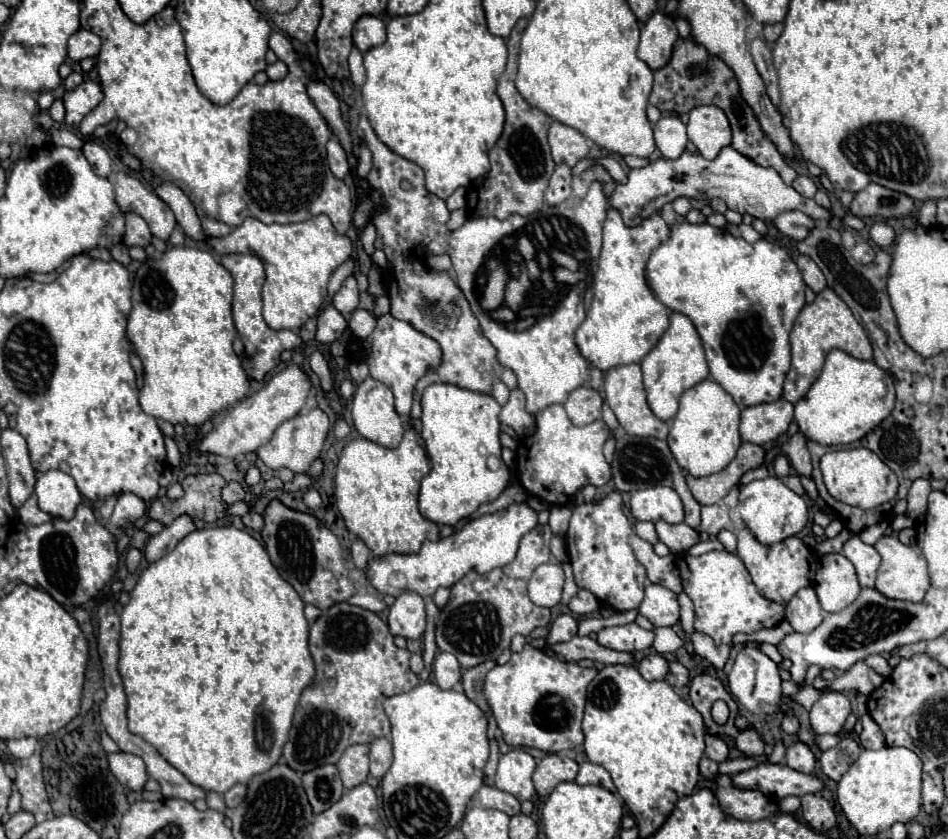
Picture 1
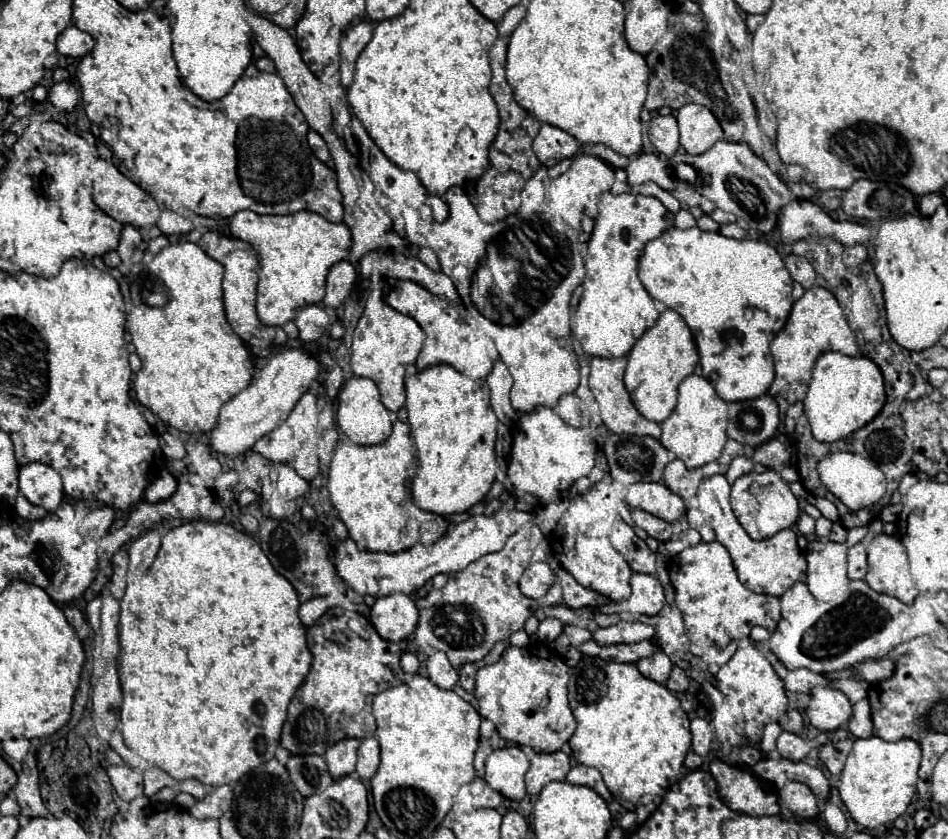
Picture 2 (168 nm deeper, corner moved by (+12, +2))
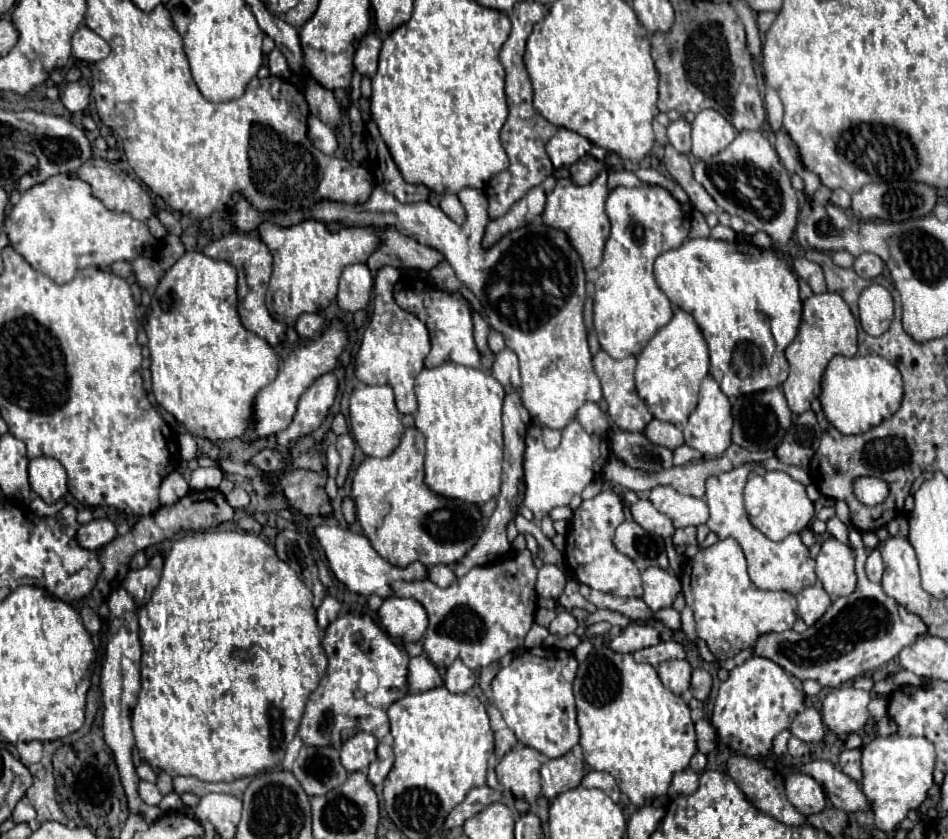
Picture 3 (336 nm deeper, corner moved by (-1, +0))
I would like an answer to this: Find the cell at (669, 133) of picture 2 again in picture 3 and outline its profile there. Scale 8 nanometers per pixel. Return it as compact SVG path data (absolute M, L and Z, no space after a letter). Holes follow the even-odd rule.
M680 117L678 121L672 121L668 125L668 143L672 147L676 147L680 153L690 153L692 149L692 141L690 141L690 123Z

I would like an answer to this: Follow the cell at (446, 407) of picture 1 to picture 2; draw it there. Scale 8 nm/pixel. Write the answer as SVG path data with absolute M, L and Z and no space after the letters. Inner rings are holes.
M433 365L429 369L411 373L407 377L407 411L411 435L421 463L419 473L411 483L413 503L425 511L451 515L467 511L475 503L483 501L497 477L495 441L499 425L497 415L489 405L489 387L485 385L485 381L473 381L451 365Z

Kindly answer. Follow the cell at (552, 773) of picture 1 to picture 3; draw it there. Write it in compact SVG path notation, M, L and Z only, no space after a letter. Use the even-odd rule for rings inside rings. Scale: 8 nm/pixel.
M566 753L558 759L548 759L542 769L542 795L546 799L554 799L558 793L574 789L580 785L584 775L584 763L574 757L574 753Z

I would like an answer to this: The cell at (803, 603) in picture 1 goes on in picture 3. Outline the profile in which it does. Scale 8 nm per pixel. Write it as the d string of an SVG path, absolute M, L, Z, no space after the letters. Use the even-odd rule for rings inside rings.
M820 585L804 587L796 595L796 599L798 599L798 615L804 619L806 625L814 625L832 605L832 597Z

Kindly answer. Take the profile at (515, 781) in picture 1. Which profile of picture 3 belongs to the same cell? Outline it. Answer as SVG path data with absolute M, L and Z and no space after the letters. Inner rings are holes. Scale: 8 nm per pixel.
M516 747L508 751L496 765L498 781L503 791L510 791L516 799L526 799L528 803L534 803L540 795L540 757L542 755L532 747Z

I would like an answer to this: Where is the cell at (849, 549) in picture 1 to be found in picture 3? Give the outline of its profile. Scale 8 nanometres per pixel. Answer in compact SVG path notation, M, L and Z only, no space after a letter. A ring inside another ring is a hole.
M874 549L874 551L870 551L870 555L868 555L868 559L866 559L866 575L868 575L868 579L870 579L870 581L880 583L882 573L884 573L882 557L880 557L880 551L878 551L878 549Z

